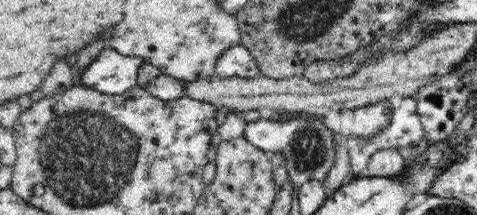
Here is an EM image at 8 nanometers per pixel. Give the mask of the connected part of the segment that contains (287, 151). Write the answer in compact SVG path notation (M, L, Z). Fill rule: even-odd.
M258 117L254 121L247 121L243 130L243 138L256 148L265 150L267 153L282 154L288 178L294 186L300 186L310 179L325 181L334 162L335 148L334 136L322 117L314 117L306 121L302 119L283 120L281 123Z

